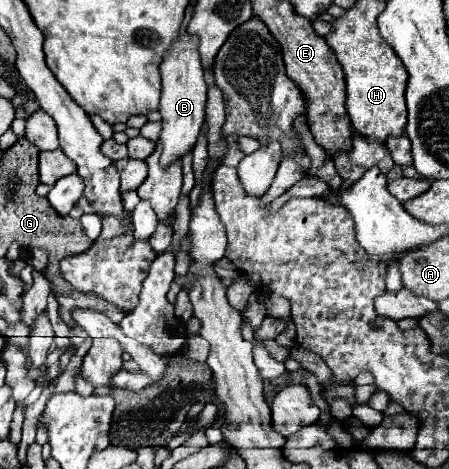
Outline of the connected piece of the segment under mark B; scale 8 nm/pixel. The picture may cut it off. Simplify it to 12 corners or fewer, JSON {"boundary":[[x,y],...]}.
{"boundary":[[198,40],[162,62],[160,162],[190,154],[206,118]]}

